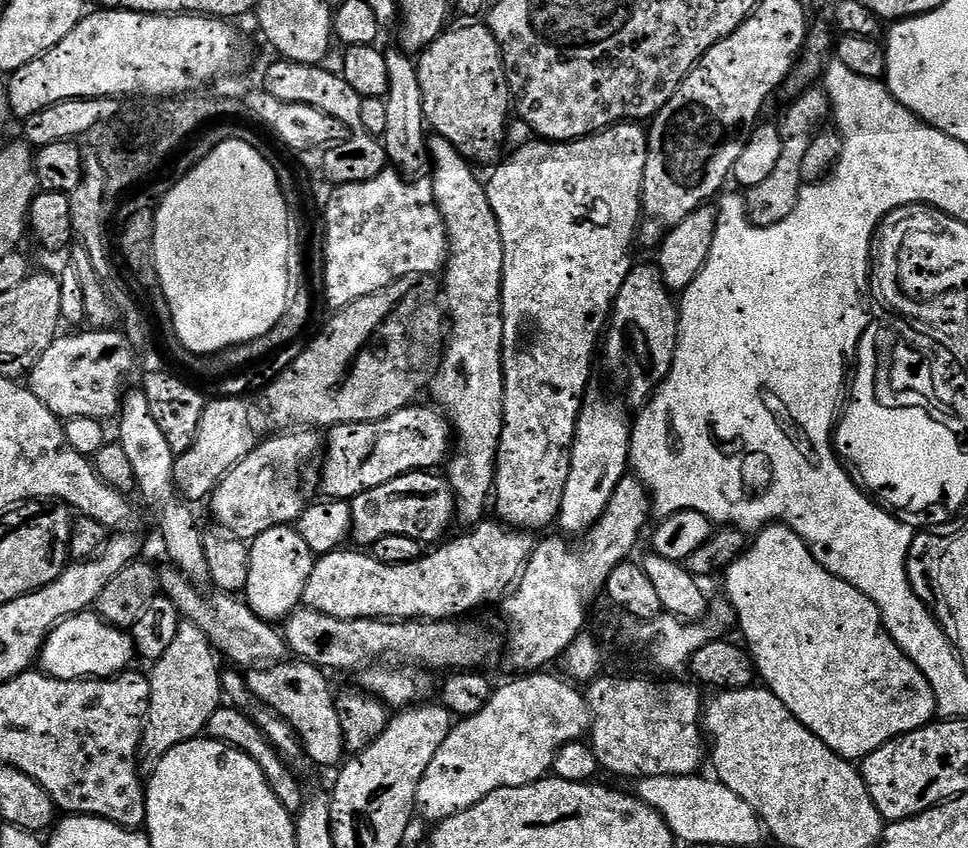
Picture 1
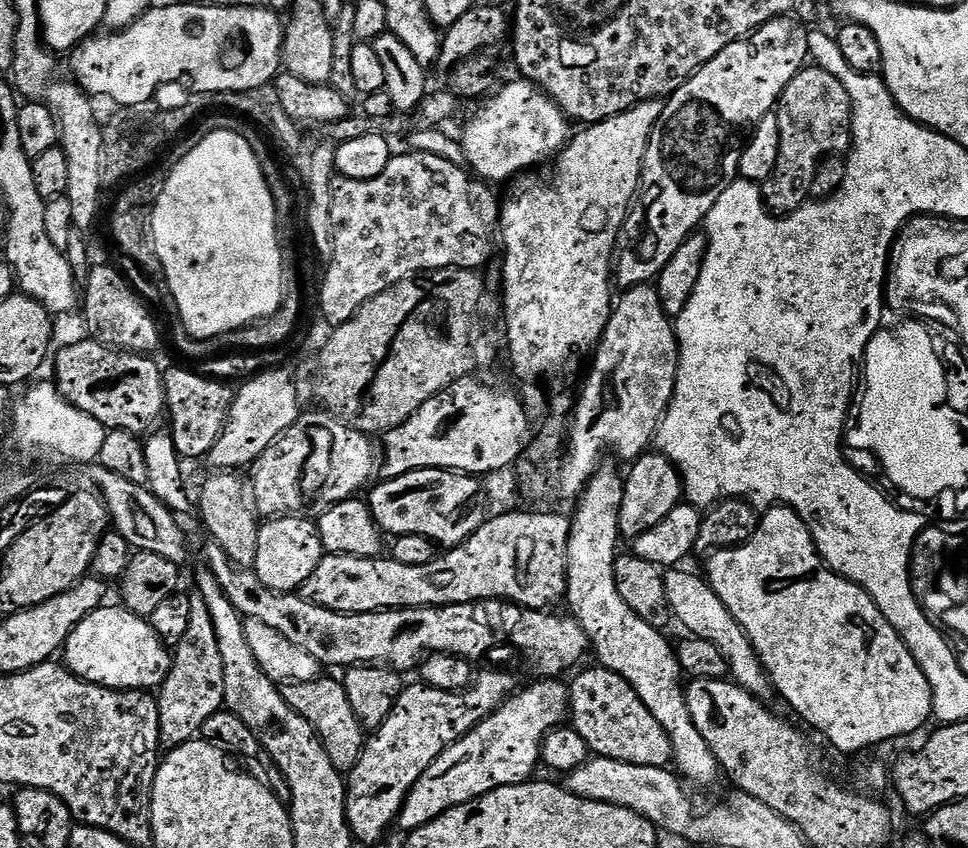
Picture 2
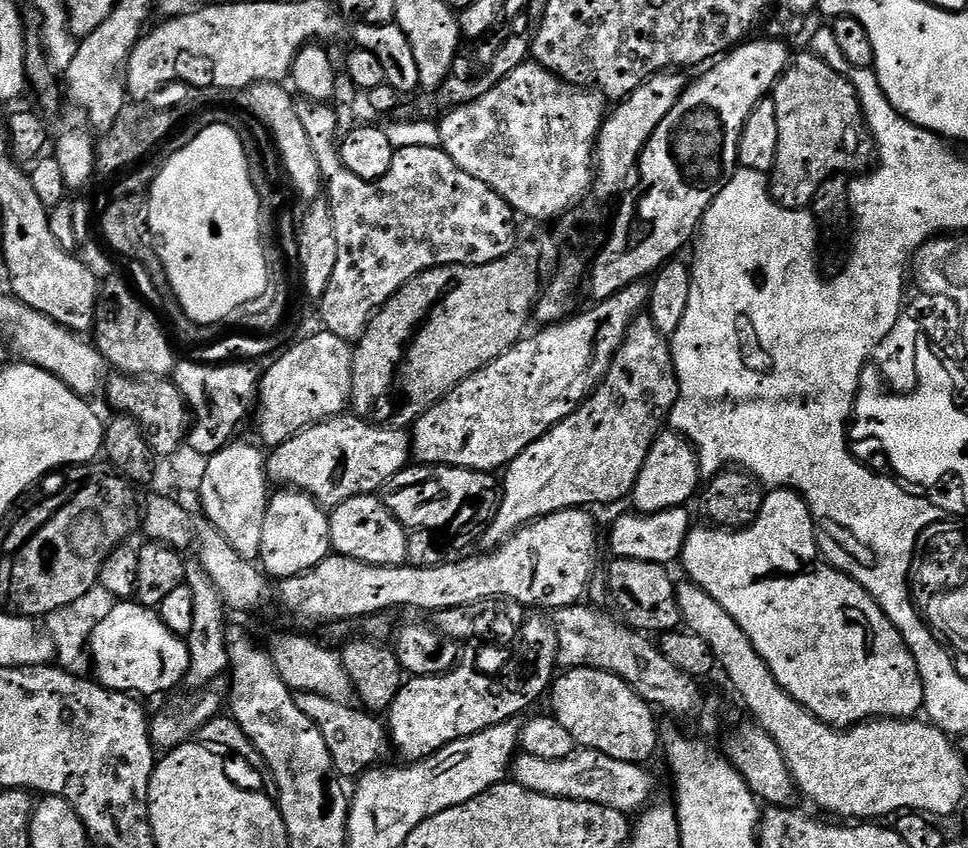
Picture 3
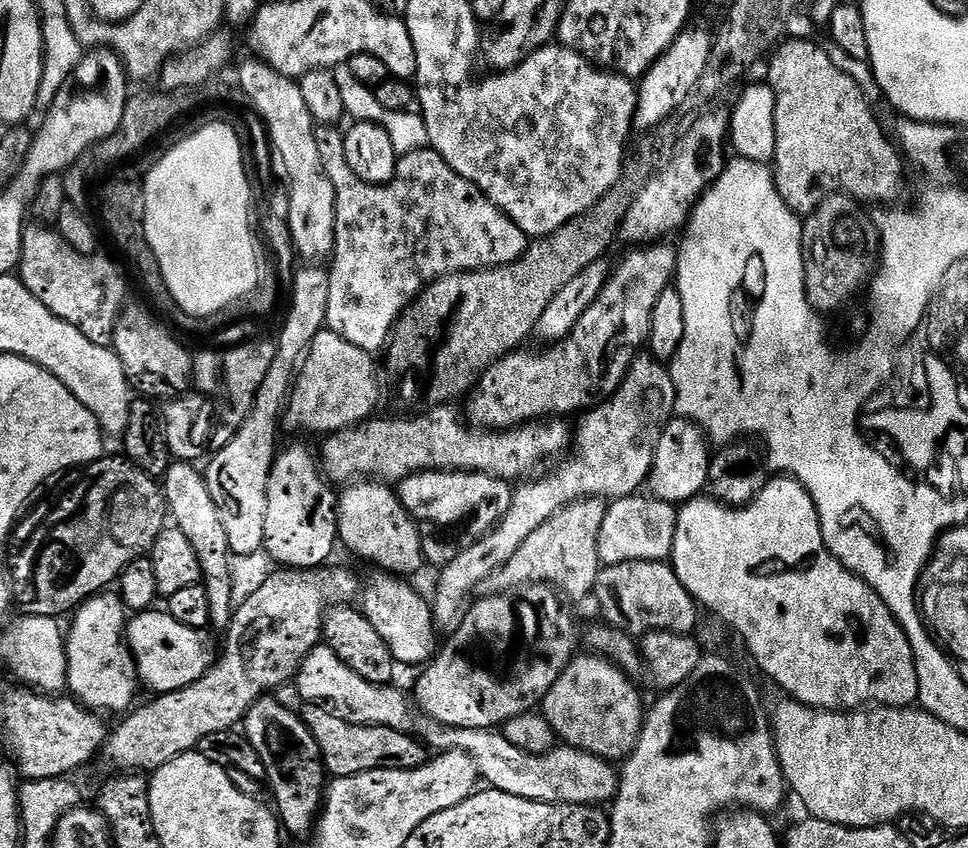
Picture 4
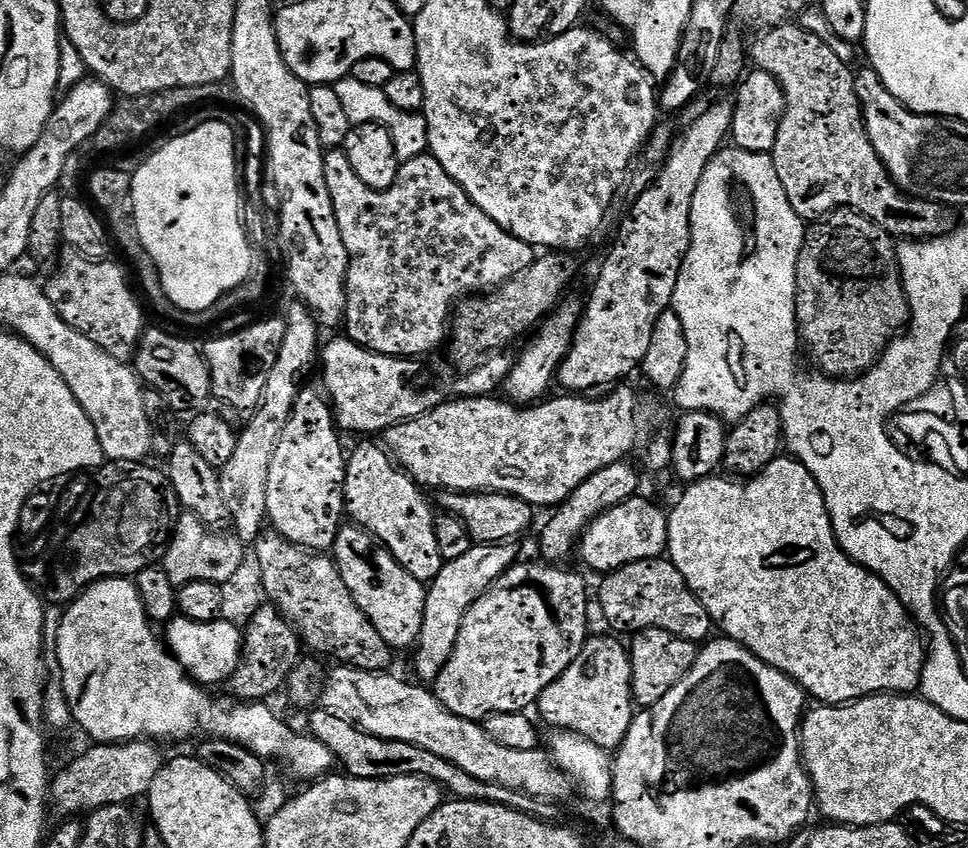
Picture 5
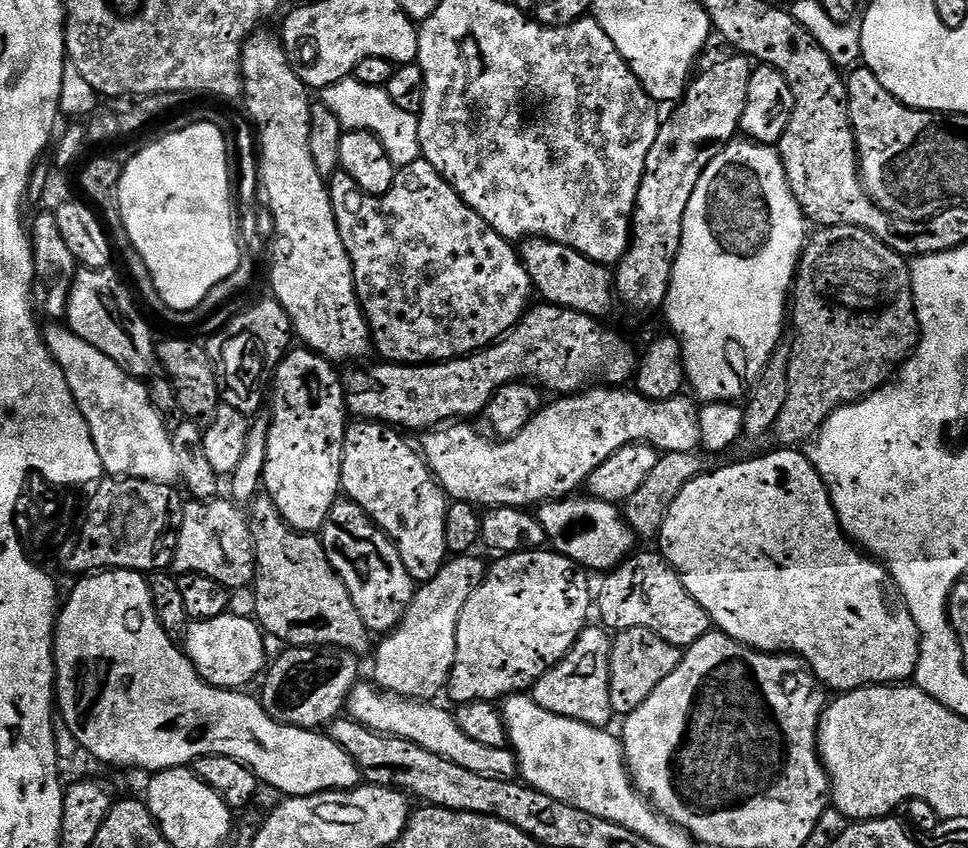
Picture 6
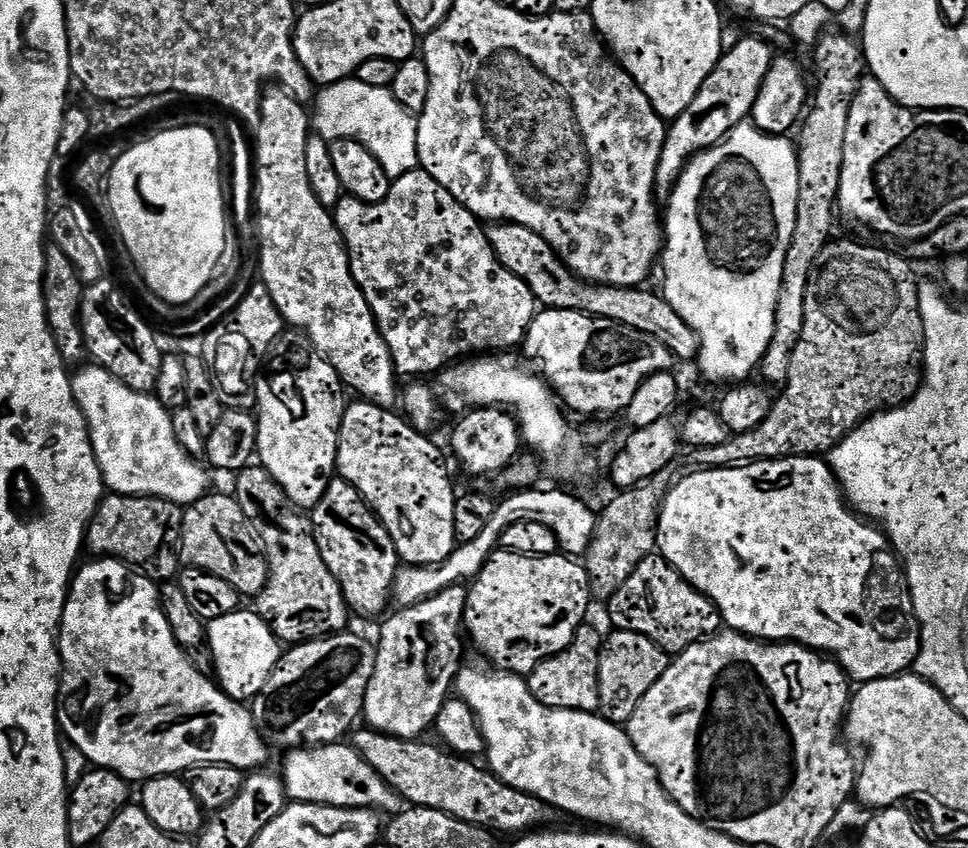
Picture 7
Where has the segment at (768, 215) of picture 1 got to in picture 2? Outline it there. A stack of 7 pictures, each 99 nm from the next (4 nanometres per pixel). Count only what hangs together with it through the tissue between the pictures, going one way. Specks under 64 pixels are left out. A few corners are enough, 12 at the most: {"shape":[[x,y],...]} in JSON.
{"shape":[[805,66],[774,109],[764,207],[791,214],[829,154],[852,143],[852,99]]}

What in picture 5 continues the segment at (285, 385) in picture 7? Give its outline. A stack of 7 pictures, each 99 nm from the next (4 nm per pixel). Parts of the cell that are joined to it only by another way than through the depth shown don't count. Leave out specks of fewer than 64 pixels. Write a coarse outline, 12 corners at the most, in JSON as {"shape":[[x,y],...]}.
{"shape":[[301,387],[266,478],[266,520],[335,549],[346,448],[329,397]]}

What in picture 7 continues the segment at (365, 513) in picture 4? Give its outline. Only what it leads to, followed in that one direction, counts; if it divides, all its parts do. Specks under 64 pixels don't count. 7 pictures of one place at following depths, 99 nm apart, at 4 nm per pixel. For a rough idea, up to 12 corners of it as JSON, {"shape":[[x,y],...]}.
{"shape":[[349,403],[336,471],[405,565],[458,547],[457,489],[403,415]]}

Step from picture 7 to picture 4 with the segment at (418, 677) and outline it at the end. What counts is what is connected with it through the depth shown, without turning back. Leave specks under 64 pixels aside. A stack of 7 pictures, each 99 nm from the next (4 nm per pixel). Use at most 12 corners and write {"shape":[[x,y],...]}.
{"shape":[[641,354],[583,413],[549,476],[439,569],[433,617],[455,621],[542,522],[647,485],[676,412],[672,373]]}

